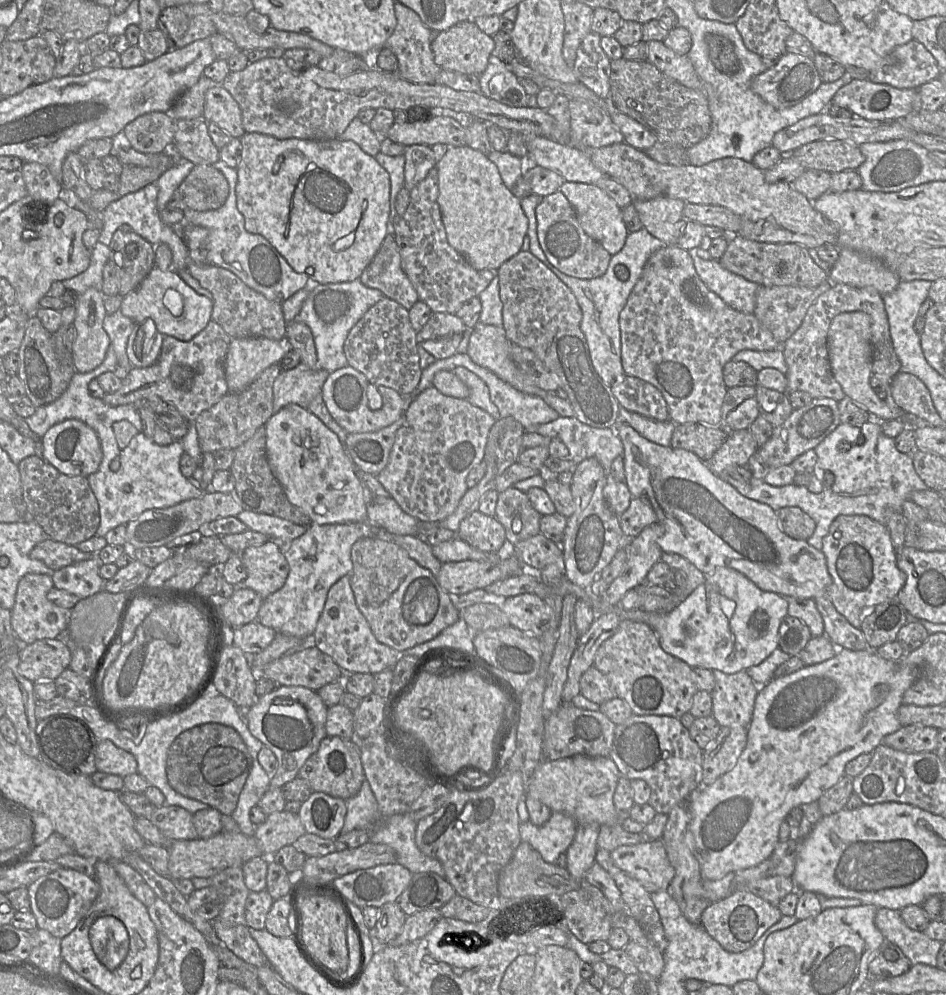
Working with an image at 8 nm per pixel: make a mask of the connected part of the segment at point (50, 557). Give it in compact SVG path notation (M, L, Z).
M52 539L38 543L29 554L32 559L42 561L54 571L91 559L96 555L97 553L82 552L77 546L68 545Z

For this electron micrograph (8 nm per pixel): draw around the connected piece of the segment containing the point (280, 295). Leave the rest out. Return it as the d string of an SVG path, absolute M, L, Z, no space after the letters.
M222 159L212 164L221 171L229 184L226 202L218 209L208 211L183 211L185 221L208 230L206 239L207 263L223 267L238 276L246 285L261 293L268 300L283 303L294 293L304 288L309 282L306 273L295 272L286 259L262 235L253 234L245 229L245 219L237 208L236 185L238 173Z

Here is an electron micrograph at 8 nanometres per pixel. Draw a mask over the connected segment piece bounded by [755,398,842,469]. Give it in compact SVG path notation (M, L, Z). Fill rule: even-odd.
M815 398L801 408L794 409L785 422L774 428L771 438L758 448L755 458L766 469L790 465L797 457L815 449L842 423L838 402L832 398Z

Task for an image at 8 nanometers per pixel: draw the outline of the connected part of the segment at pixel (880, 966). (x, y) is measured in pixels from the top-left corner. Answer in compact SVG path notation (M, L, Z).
M884 940L869 963L871 979L885 979L899 976L911 967L910 960L901 949L888 940Z

